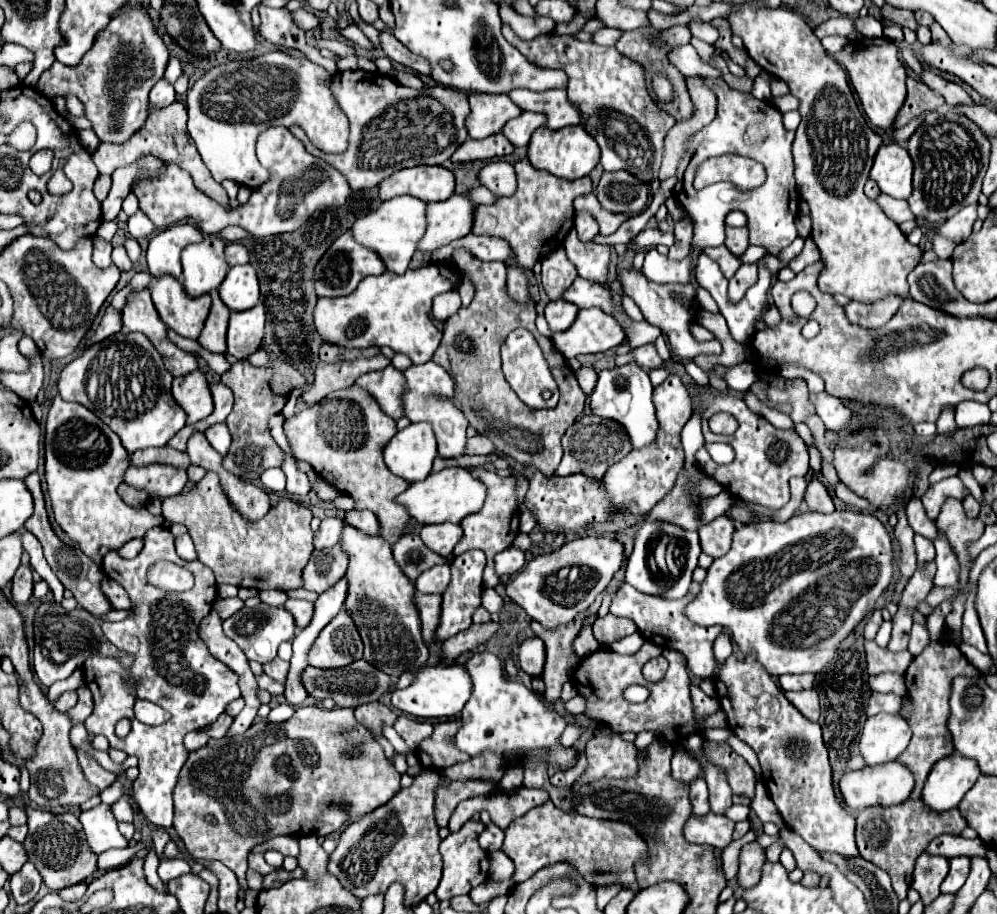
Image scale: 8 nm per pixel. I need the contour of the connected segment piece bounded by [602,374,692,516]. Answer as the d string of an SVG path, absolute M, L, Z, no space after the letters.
M670 374L660 386L654 388L654 406L660 424L656 444L638 452L630 452L626 458L614 464L602 480L602 486L610 496L610 504L616 506L622 516L646 516L654 508L654 504L672 490L678 472L684 468L680 430L692 416L692 402L686 392L686 386L678 376Z

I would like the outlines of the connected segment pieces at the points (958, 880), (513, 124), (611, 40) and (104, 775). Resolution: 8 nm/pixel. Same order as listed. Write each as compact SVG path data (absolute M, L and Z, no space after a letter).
M958 856L950 858L950 872L946 876L946 880L942 882L942 894L956 894L962 884L966 882L970 872L971 861L966 860L966 857Z
M522 112L518 118L510 120L504 126L504 134L506 138L514 144L514 146L528 146L530 136L534 130L546 126L546 114L540 112Z
M602 28L602 30L598 30L598 32L592 34L592 42L594 42L594 44L602 44L602 46L614 46L620 34L622 34L622 30Z
M78 754L78 762L80 768L86 776L86 780L96 786L100 792L104 792L108 786L112 786L116 782L116 774L110 770L104 770L100 764L96 764L92 758L88 758L86 754Z

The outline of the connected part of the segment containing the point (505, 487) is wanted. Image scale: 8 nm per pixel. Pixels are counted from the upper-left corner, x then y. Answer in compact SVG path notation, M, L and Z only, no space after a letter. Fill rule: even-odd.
M472 470L472 474L482 480L488 486L488 496L486 502L482 506L480 512L466 516L466 520L460 522L464 536L462 540L456 544L454 554L462 554L466 550L478 548L486 554L488 564L484 568L484 586L486 588L496 588L500 584L496 572L494 572L494 556L498 552L504 552L504 548L510 548L516 534L518 534L518 502L516 502L516 478L508 476L508 478L500 478L496 472L488 472L488 470Z

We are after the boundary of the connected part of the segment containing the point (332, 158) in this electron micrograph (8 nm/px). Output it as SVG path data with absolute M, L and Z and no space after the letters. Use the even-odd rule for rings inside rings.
M338 72L332 76L332 92L350 120L350 146L342 154L324 154L306 138L304 130L292 126L290 132L304 148L342 172L352 190L378 186L398 170L418 164L444 164L454 150L468 138L466 118L470 112L468 94L448 86L426 86L422 90L406 88L380 72ZM430 154L430 156L428 156ZM424 160L424 162L418 162Z

